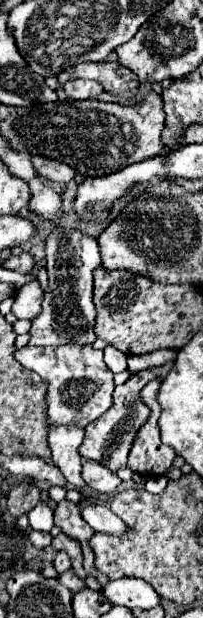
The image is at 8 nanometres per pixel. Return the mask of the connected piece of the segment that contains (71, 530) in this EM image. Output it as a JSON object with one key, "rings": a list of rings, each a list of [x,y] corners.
{"rings":[[[61,500],[55,508],[55,524],[71,538],[79,538],[79,542],[83,552],[83,566],[88,574],[96,576],[101,588],[104,589],[109,579],[106,575],[97,571],[94,560],[95,555],[89,545],[89,538],[95,534],[93,528],[81,518],[81,512],[77,508],[77,504]]]}

